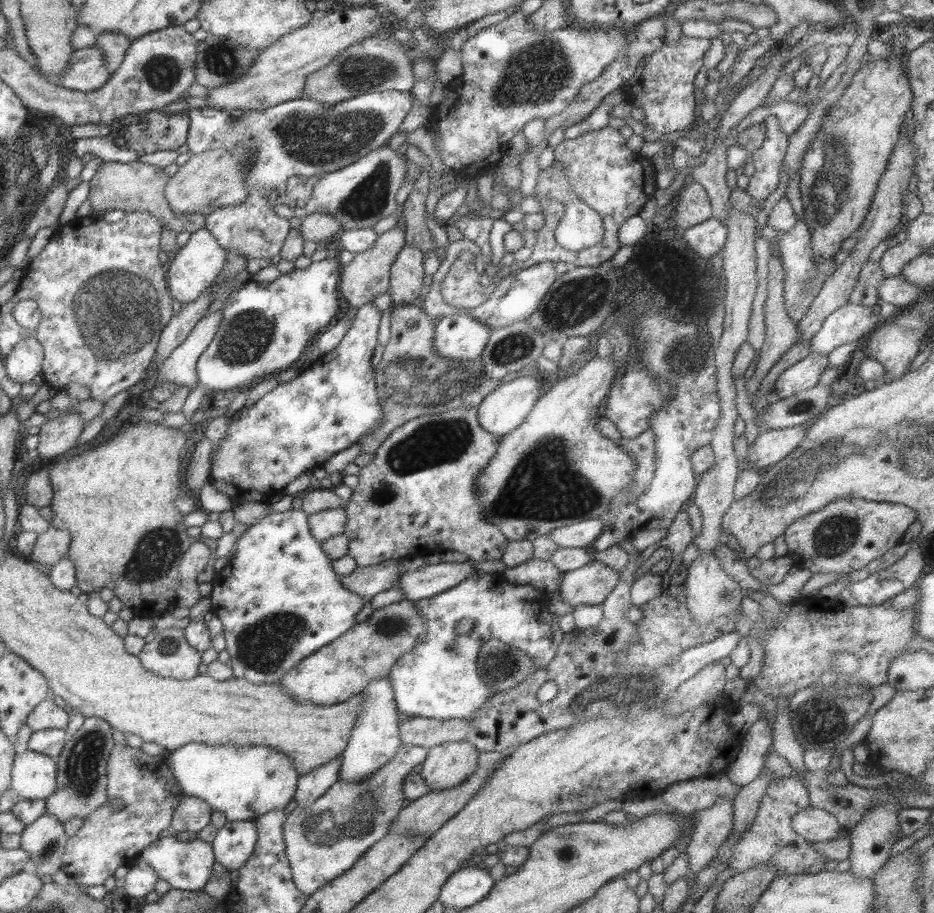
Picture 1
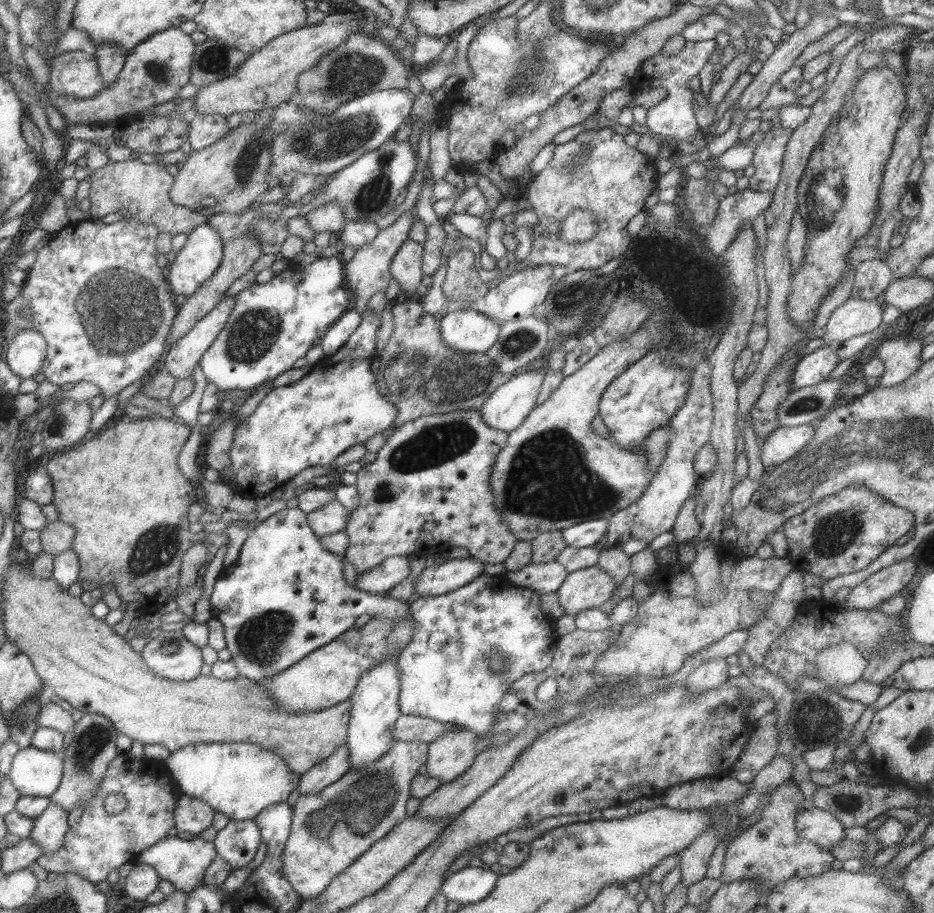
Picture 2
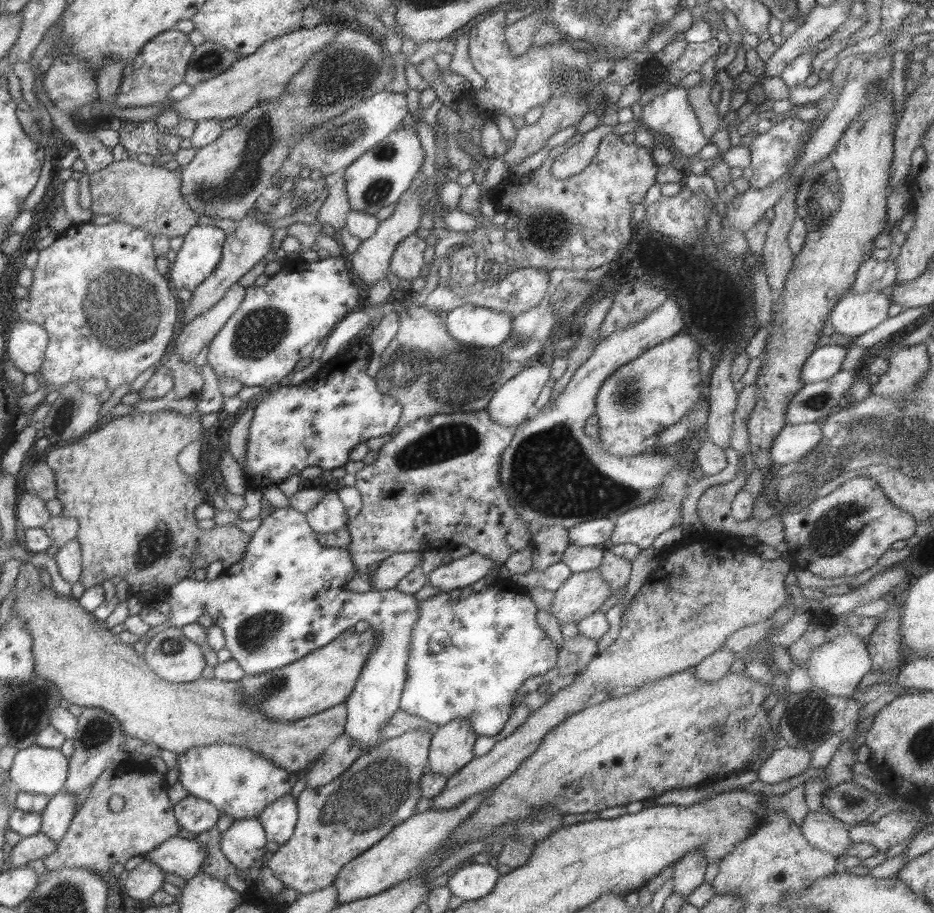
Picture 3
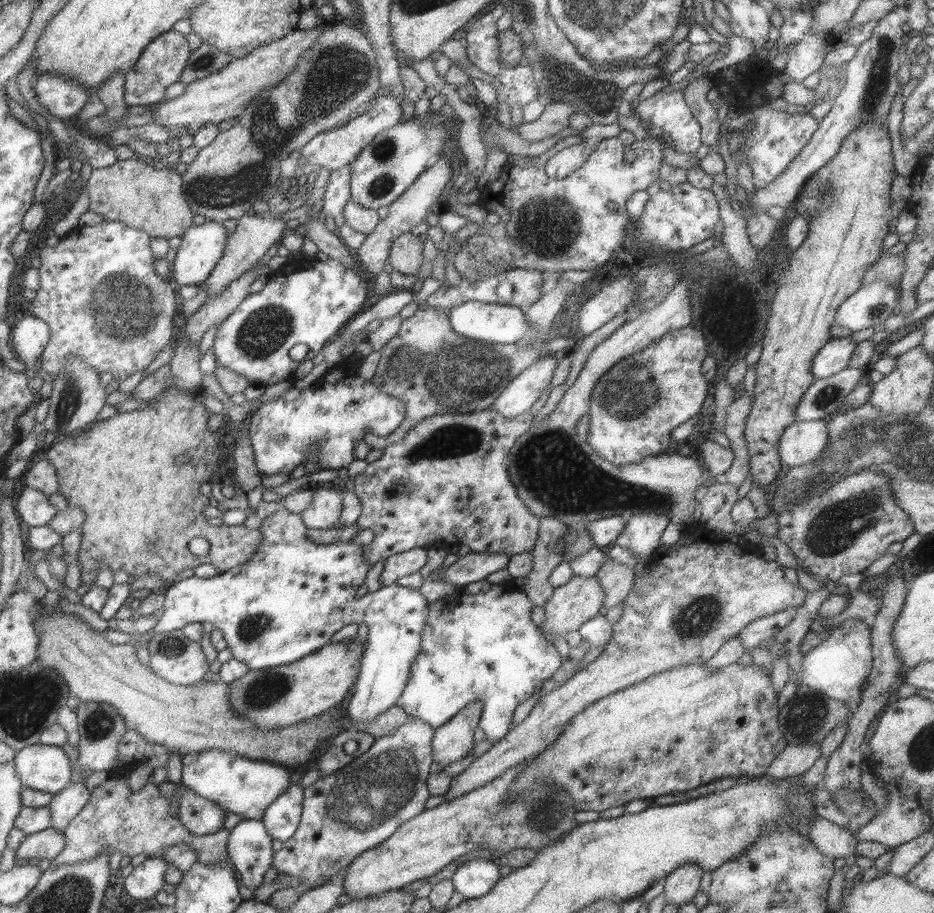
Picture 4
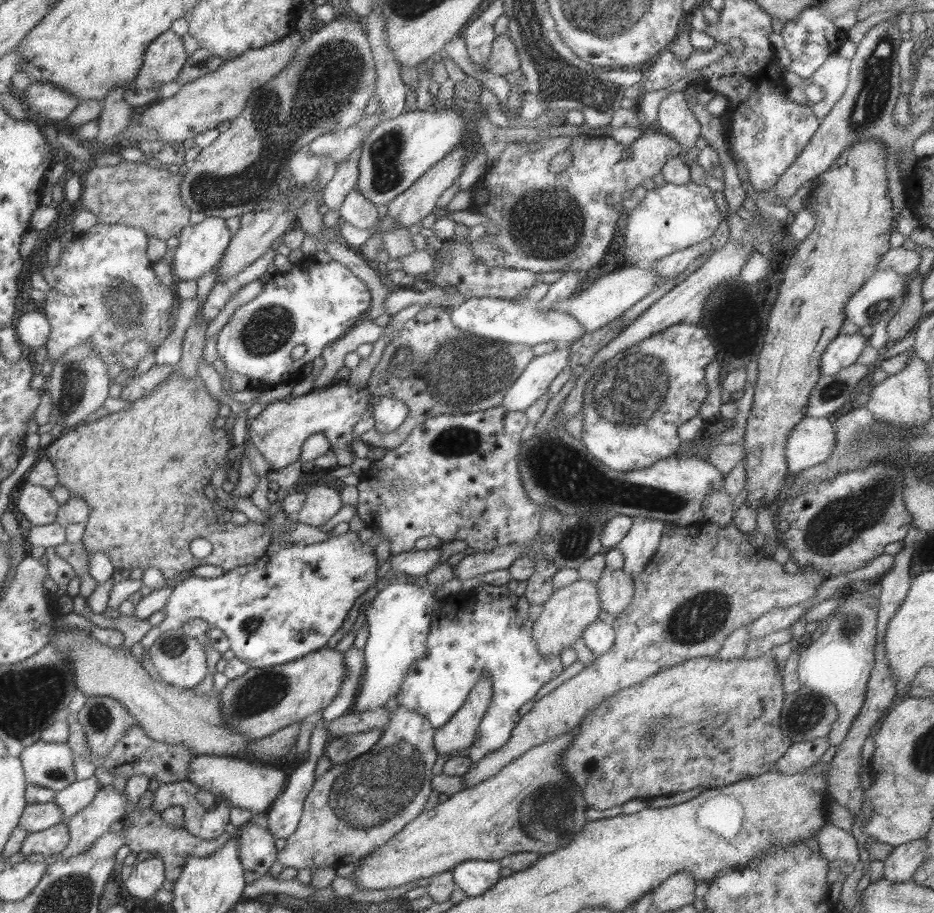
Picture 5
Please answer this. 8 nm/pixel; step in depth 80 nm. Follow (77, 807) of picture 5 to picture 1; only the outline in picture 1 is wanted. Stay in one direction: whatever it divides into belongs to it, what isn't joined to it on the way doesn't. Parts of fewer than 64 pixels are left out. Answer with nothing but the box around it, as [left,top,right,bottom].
[19,814,68,878]

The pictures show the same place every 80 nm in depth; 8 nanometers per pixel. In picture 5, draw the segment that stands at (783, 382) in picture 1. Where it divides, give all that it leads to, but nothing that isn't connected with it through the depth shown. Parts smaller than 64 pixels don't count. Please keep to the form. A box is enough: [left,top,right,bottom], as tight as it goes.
[819,334,869,376]

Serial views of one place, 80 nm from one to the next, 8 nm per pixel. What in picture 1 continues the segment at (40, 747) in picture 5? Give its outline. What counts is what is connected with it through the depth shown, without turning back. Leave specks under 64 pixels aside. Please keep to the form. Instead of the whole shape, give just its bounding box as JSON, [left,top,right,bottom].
[10,751,57,800]

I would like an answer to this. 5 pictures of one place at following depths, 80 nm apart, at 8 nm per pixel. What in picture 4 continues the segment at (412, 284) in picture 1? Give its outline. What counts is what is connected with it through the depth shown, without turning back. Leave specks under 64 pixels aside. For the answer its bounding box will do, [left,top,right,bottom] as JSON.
[387,232,424,275]

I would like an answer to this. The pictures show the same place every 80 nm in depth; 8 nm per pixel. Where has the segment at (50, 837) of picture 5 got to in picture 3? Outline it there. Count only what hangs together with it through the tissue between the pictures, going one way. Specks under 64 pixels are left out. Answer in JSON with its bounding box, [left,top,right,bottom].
[7,832,56,868]

